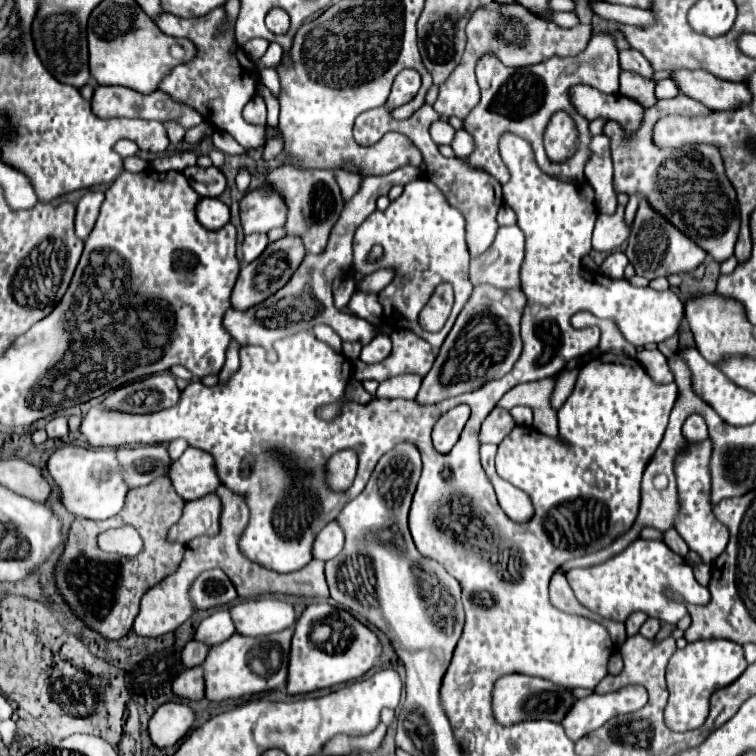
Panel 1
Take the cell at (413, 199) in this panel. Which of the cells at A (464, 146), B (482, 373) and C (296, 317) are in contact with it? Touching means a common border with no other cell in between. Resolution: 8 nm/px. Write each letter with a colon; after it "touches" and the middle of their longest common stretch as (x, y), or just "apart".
A: apart
B: touches (464, 305)
C: touches (353, 236)

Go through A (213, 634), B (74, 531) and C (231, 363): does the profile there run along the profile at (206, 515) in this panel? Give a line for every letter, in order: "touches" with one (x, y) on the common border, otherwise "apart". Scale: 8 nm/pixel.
A: apart
B: touches (172, 525)
C: apart

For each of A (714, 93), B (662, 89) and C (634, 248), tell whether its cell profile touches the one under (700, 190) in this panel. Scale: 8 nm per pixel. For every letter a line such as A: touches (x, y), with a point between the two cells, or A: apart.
A: touches (697, 101)
B: touches (669, 98)
C: touches (675, 226)

